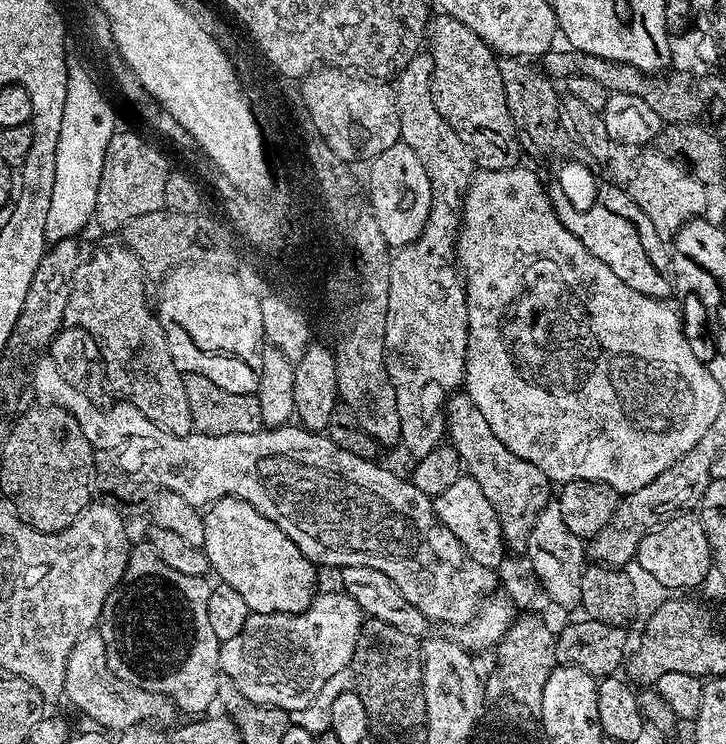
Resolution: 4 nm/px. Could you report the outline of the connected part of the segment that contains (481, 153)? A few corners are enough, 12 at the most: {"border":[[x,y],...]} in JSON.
{"border":[[430,24],[432,97],[483,171],[522,149],[500,60],[470,26]]}

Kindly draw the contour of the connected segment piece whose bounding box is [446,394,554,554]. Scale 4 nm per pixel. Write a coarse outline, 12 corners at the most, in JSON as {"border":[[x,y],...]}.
{"border":[[467,394],[446,405],[446,436],[527,553],[553,481],[498,442]]}

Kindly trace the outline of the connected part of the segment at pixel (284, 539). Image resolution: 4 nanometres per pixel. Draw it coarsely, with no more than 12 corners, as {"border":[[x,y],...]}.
{"border":[[207,505],[211,571],[249,613],[304,612],[317,565],[254,506]]}

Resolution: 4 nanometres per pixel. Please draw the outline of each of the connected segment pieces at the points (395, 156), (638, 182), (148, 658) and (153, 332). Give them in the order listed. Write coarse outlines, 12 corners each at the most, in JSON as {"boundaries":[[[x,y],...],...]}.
{"boundaries":[[[403,142],[367,165],[370,211],[393,249],[432,205],[426,166]],[[644,150],[626,191],[675,237],[707,213],[709,189],[684,165]],[[129,551],[98,625],[110,670],[217,703],[213,585]],[[123,242],[74,274],[64,323],[127,403],[194,429],[145,265]]]}

